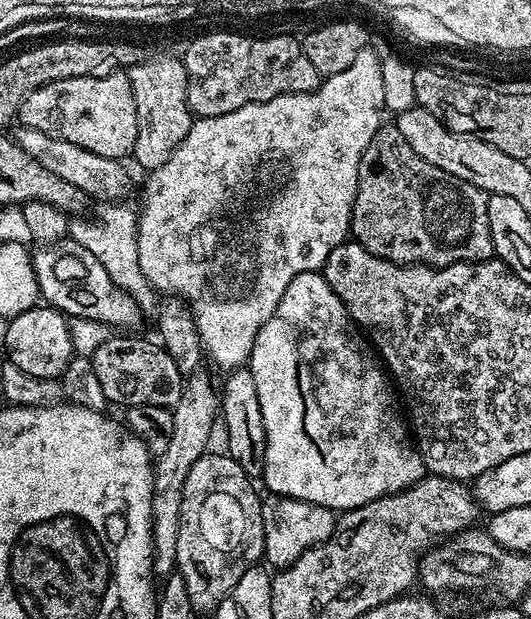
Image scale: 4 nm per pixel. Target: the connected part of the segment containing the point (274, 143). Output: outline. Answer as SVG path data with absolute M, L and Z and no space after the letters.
M366 47L363 51L359 51L359 55L355 55L355 60L351 63L351 67L347 67L342 73L336 74L337 89L328 89L325 83L318 85L317 89L311 90L310 93L288 93L287 95L279 95L270 101L263 103L251 103L247 107L239 107L239 111L227 111L227 115L215 115L214 117L198 117L193 122L193 126L187 131L187 135L179 147L175 147L175 151L167 159L167 163L163 163L158 169L152 170L148 174L149 177L145 181L145 190L141 193L141 209L137 213L137 250L139 251L139 267L143 271L146 281L158 294L166 293L164 296L169 299L183 299L197 328L197 334L201 340L201 347L206 358L209 357L218 365L222 371L230 369L242 368L248 362L249 356L253 354L253 344L257 338L257 333L267 323L267 319L271 319L271 315L279 307L279 303L283 299L283 291L287 291L291 279L295 279L295 275L303 275L304 273L316 273L324 270L327 259L331 255L331 251L335 251L335 247L339 247L350 236L351 226L353 224L353 204L355 203L355 195L357 194L357 176L359 175L359 159L363 155L363 151L367 151L367 143L371 143L371 135L375 135L375 131L379 131L383 124L381 113L386 112L383 103L383 67L381 66L381 57L379 53L373 50L373 47Z

